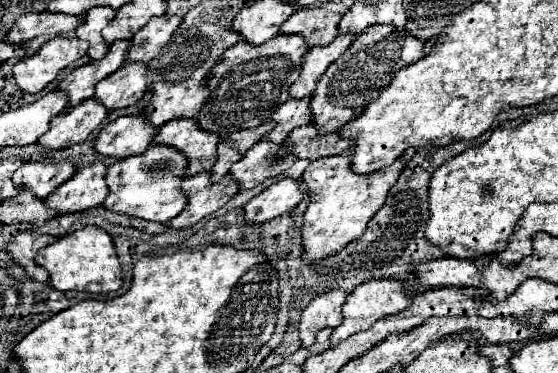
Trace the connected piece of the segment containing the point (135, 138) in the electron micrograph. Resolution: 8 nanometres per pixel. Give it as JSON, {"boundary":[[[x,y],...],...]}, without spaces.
{"boundary":[[[145,113],[123,115],[101,129],[95,139],[95,149],[105,157],[117,159],[137,155],[149,147],[155,131],[159,131],[159,127],[151,125]]]}

